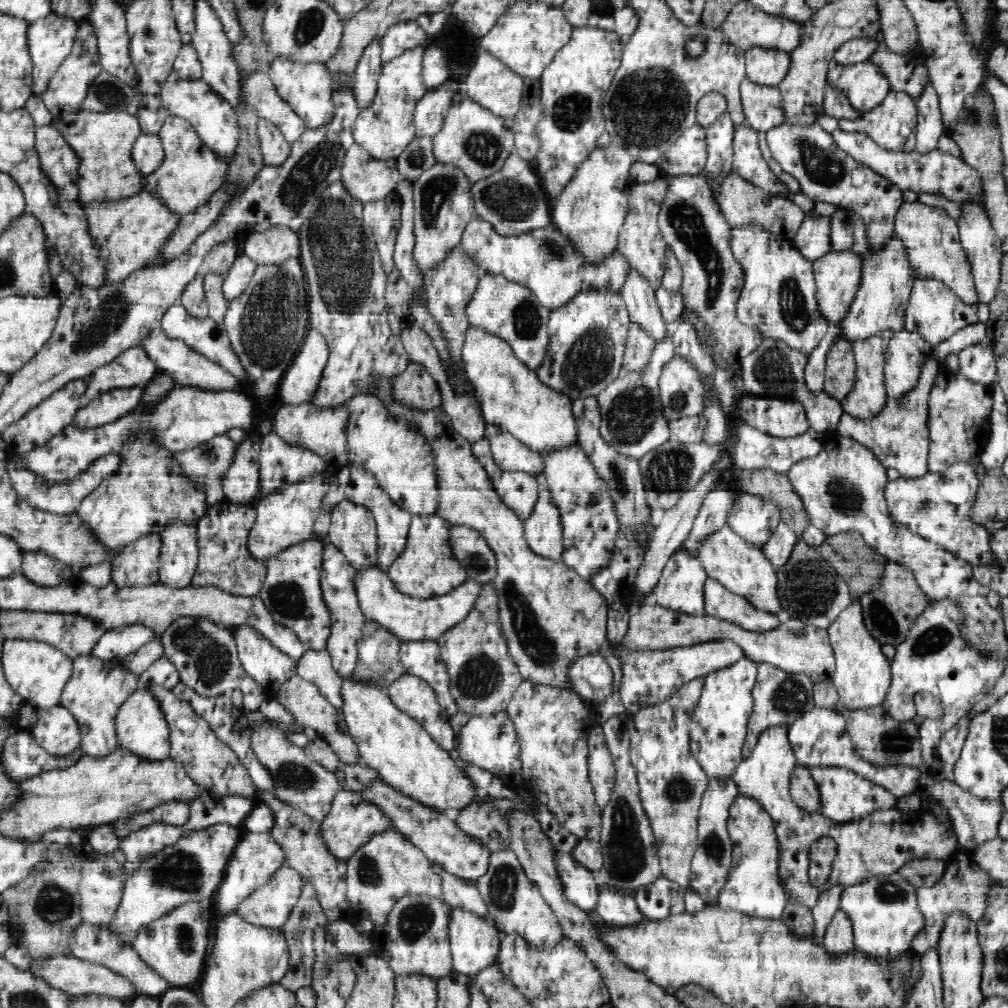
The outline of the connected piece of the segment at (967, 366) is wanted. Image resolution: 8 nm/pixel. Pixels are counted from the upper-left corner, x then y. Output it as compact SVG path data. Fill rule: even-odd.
M973 345L959 351L961 374L974 383L990 384L998 381L997 367L992 347Z

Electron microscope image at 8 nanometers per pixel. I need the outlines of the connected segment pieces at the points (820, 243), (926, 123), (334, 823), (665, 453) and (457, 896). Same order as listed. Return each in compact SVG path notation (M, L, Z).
M808 215L799 226L793 246L801 255L814 262L831 251L829 216Z
M932 80L924 81L916 106L917 128L915 149L919 153L926 154L937 148L938 138L943 133L939 96Z
M343 789L334 795L330 812L320 822L319 830L320 839L327 848L327 852L334 859L347 862L356 853L356 850L362 848L376 833L394 830L394 824L377 807L373 807L370 803L364 803L360 799L358 790Z
M670 437L668 442L664 442L658 449L639 459L639 470L646 491L646 504L652 512L658 515L676 507L682 495L692 491L701 482L714 460L725 450L729 442L731 439L727 437L724 445L710 447L705 443L684 444L677 438Z
M431 862L430 866L441 878L442 899L450 907L450 911L460 908L474 912L478 917L489 918L486 903L474 882L446 872L439 864Z

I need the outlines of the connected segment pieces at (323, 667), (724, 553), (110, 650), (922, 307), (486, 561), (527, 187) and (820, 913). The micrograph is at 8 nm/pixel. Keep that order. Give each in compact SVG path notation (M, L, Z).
M306 650L305 655L296 663L296 672L302 679L318 687L322 696L336 709L339 721L337 726L344 734L349 734L344 723L342 711L342 677L334 670L330 653Z
M726 524L710 535L700 547L698 558L707 572L707 576L722 584L735 595L742 596L754 608L768 615L785 618L782 603L778 597L778 580L775 566L766 558L760 547L748 544Z
M142 626L112 628L106 630L98 640L92 655L102 660L127 657L155 637L156 634L151 628Z
M916 280L913 284L905 318L904 331L919 333L934 348L938 348L956 332L979 322L976 304L965 304L943 282L922 280Z
M447 522L447 542L456 562L466 571L467 579L480 585L493 583L497 576L497 558L480 532Z
M516 150L509 154L503 167L494 174L473 183L471 193L477 217L489 222L502 236L518 236L536 229L552 225L549 200L546 191L538 184L530 163Z
M832 886L828 890L821 891L816 908L812 909L814 917L814 932L811 933L813 942L823 942L825 932L832 923L832 918L839 911L839 897L844 890L843 886Z

